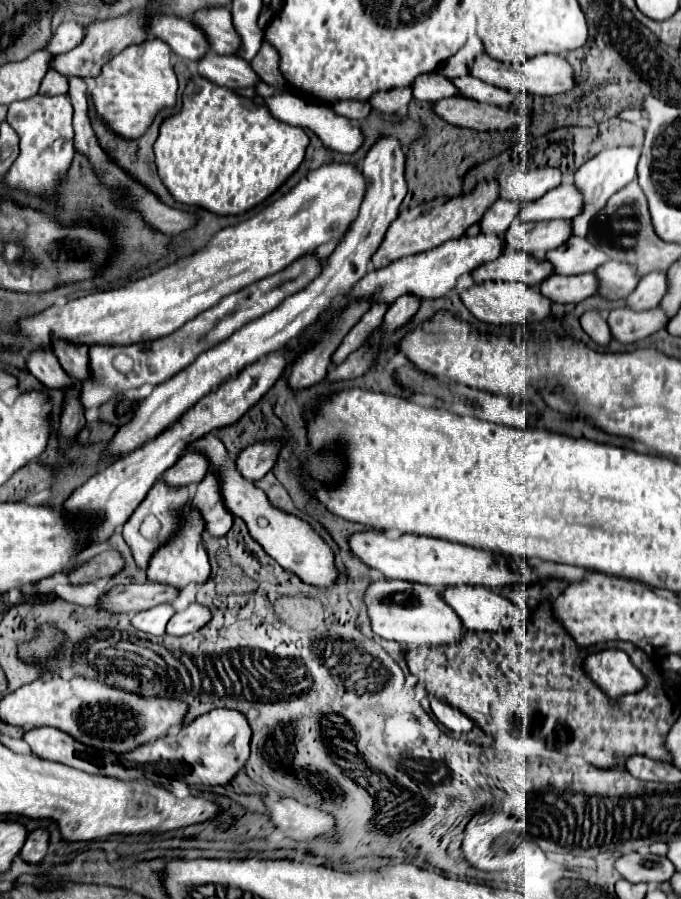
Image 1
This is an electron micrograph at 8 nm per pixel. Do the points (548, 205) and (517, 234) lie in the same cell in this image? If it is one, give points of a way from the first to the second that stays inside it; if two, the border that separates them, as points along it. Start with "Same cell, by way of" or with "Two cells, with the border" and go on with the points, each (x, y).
Two cells, with the border (518, 221), (522, 223), (531, 223), (556, 219), (572, 220)

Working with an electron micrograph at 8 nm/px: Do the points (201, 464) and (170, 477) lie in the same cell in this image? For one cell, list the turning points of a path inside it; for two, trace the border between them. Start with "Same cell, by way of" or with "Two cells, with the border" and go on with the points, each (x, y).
Same cell, by way of (187, 478)

